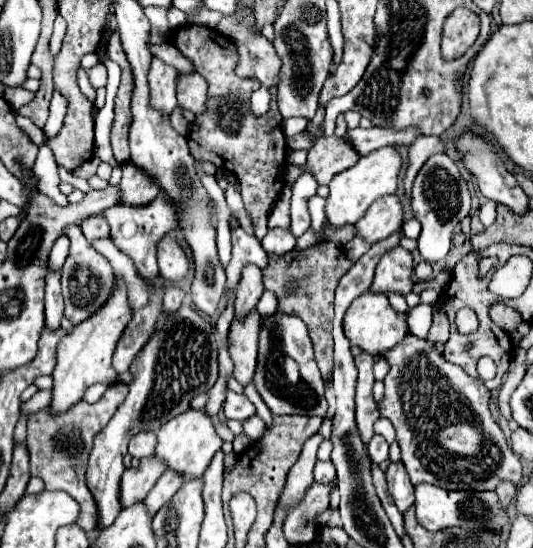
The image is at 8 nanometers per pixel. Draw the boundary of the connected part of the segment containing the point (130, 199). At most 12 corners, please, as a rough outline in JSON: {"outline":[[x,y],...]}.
{"outline":[[132,163],[122,169],[120,205],[144,207],[158,195]]}

